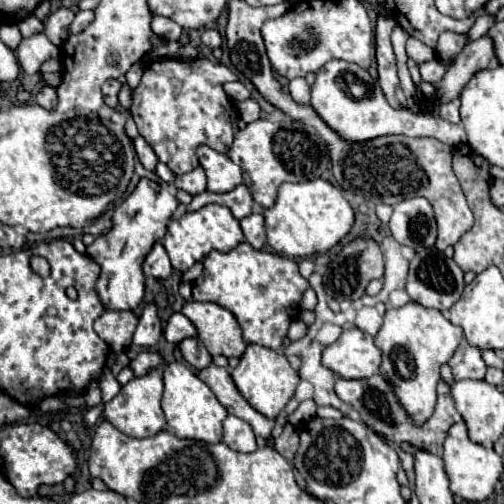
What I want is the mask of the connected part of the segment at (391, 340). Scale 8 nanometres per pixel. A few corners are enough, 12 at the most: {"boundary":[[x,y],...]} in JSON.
{"boundary":[[415,301],[385,313],[379,373],[413,425],[433,415],[461,327]]}

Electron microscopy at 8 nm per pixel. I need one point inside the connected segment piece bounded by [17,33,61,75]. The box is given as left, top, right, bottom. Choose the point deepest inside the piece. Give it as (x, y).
(32, 52)

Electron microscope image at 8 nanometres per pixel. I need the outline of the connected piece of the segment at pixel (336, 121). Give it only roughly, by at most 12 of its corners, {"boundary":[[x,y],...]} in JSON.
{"boundary":[[347,61],[317,73],[311,105],[345,141],[405,133],[467,143],[461,125],[393,109]]}

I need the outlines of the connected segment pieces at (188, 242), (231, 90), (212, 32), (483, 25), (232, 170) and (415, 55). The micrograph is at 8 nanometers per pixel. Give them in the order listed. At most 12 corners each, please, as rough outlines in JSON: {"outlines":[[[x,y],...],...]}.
{"outlines":[[[227,207],[171,219],[163,247],[177,271],[243,241]],[[225,83],[223,89],[233,101],[249,99],[249,91],[239,83]],[[203,29],[203,45],[215,49],[221,45],[217,29]],[[481,15],[467,33],[469,41],[483,37],[495,23],[495,15]],[[201,145],[207,189],[227,193],[243,177],[227,155]],[[407,39],[407,55],[417,63],[435,59],[419,39]]]}

